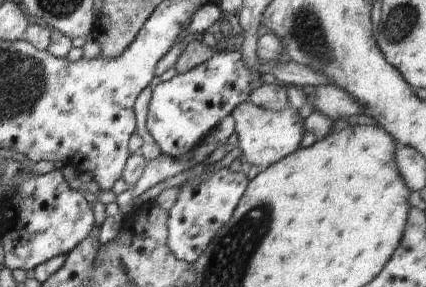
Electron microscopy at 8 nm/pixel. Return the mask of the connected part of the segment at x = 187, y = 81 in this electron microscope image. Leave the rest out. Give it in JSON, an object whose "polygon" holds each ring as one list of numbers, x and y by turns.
{"polygon":[[216,52,192,71,178,74,170,81,153,87,153,97,147,113,147,132,160,151,169,158,181,157,193,151,237,105,249,102,251,73,245,67,240,52]]}

